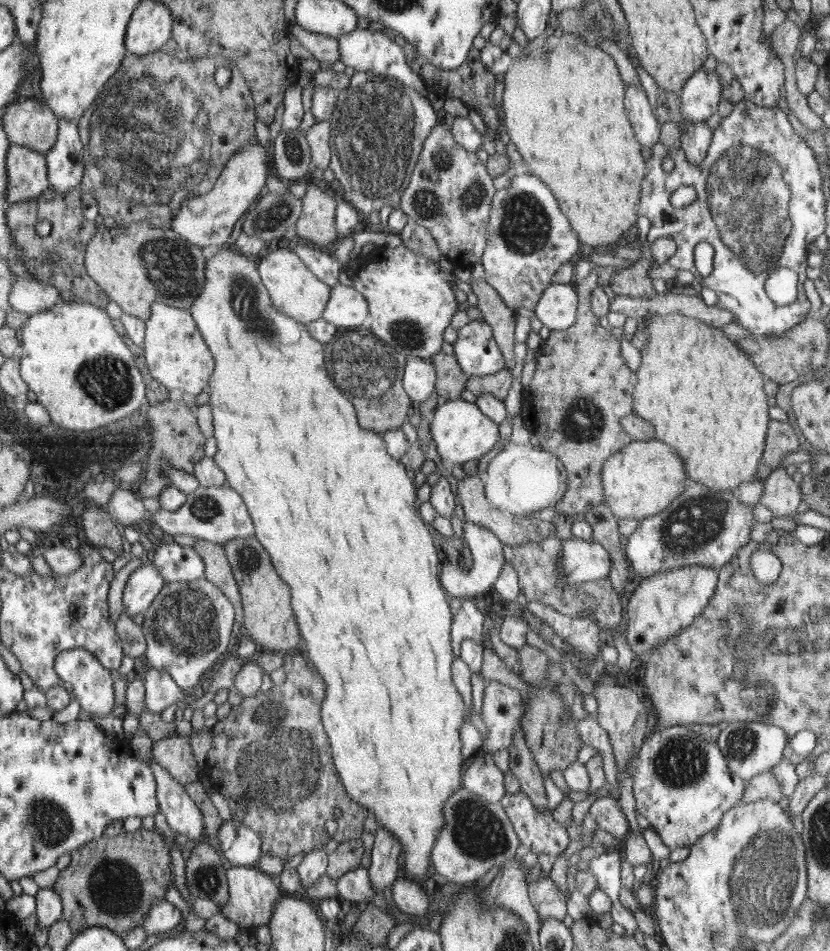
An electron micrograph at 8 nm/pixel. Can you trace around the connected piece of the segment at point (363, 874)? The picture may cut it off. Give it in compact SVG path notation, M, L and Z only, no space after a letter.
M361 866L337 878L336 883L338 896L342 896L347 904L365 906L374 896L378 897L382 894L380 890L371 888L369 872Z

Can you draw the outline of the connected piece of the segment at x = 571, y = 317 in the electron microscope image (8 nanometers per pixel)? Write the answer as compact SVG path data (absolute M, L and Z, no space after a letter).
M553 283L535 306L535 313L552 331L566 330L575 324L576 308L579 304L572 284Z

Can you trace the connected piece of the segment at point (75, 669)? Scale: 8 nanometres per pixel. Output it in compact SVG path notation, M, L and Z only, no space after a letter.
M82 648L63 651L55 658L55 671L61 679L72 684L74 696L80 703L84 717L94 720L104 718L112 712L114 706L112 674L91 652Z

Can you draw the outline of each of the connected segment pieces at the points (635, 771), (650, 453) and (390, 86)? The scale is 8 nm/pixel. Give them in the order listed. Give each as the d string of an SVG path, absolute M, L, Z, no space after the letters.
M688 726L654 730L651 736L646 736L638 756L628 764L628 773L632 775L636 811L646 817L650 828L658 833L669 850L692 847L701 837L716 829L723 820L724 812L730 808L734 809L746 790L746 782L739 775L730 772L729 767L726 756L717 744L704 742Z
M656 438L646 441L632 440L605 463L603 485L611 513L618 519L644 520L662 513L676 498L683 494L688 476L683 459L676 456L674 447Z
M355 72L350 77L350 84L338 92L337 101L329 120L331 124L331 147L334 155L329 166L336 180L340 181L344 198L354 209L366 219L373 213L380 213L382 206L398 207L404 189L418 164L419 154L423 150L424 141L436 126L435 108L430 106L426 98L418 90L410 86L402 88L396 79L377 73Z

